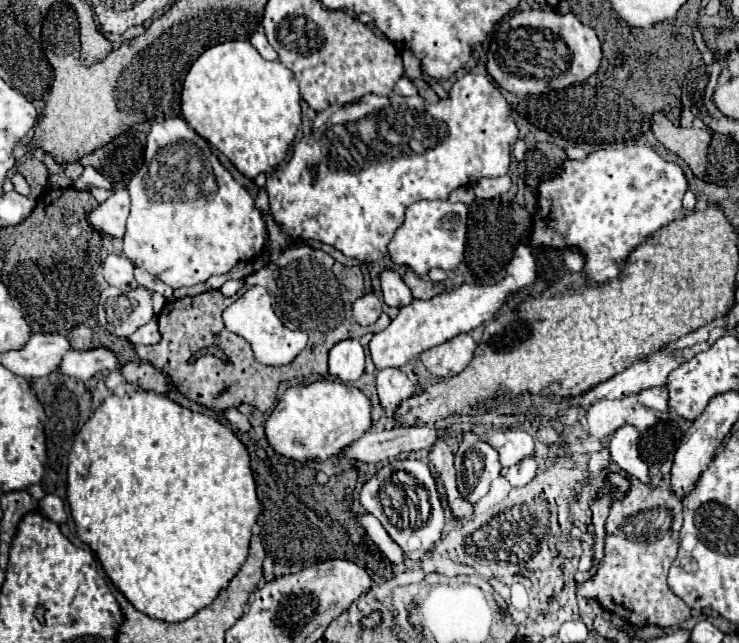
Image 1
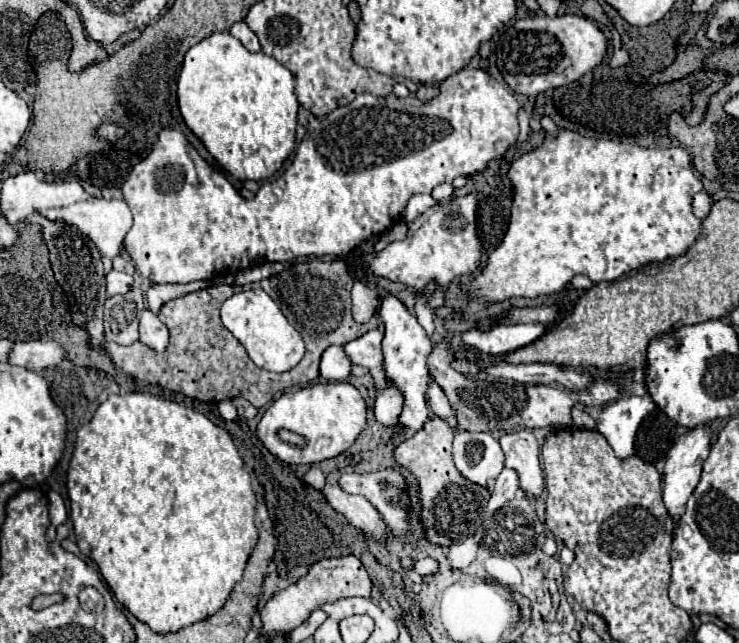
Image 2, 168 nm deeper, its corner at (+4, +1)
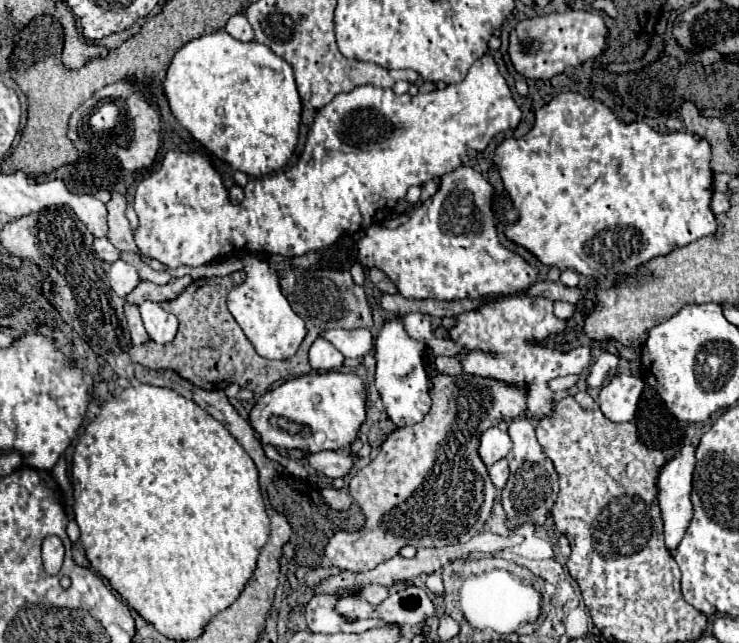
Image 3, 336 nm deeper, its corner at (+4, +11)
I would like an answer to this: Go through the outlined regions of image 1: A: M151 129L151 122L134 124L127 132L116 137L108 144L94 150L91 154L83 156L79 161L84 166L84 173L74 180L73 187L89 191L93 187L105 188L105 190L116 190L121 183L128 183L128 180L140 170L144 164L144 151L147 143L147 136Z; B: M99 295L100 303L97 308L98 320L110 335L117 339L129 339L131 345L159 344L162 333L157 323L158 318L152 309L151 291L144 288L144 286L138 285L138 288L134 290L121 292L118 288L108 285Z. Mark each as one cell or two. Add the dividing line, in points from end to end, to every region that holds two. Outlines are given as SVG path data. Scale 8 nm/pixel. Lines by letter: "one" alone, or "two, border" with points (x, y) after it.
A: two, border (85, 167), (88, 165), (93, 167), (116, 184)
B: two, border (155, 315), (143, 323), (128, 338)

